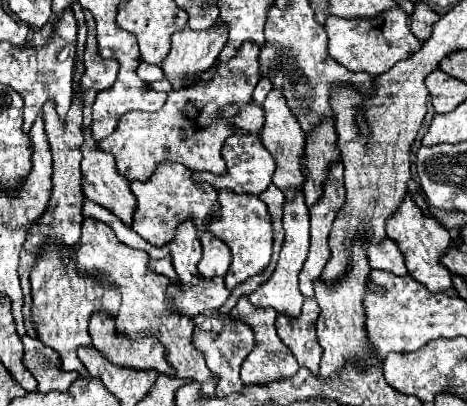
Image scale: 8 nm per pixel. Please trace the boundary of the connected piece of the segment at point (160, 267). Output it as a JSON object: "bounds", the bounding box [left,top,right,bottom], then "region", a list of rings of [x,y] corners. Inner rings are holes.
{"bounds":[152,257,176,279],"region":[[[162,257],[162,259],[152,259],[152,269],[154,271],[158,271],[158,273],[162,273],[162,275],[166,275],[168,279],[174,279],[176,275],[174,275],[174,271],[172,271],[172,263],[170,263],[170,259],[168,257]]]}

